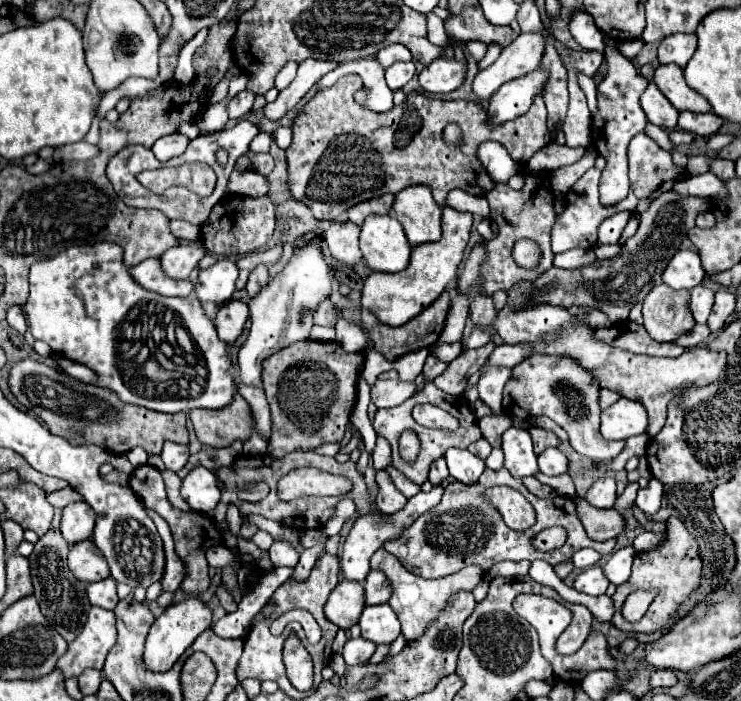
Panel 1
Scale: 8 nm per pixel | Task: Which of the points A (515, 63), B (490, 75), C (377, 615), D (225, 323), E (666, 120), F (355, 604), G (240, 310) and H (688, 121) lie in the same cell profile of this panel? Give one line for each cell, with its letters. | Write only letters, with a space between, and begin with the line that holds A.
A B
C
D G
E
F
H

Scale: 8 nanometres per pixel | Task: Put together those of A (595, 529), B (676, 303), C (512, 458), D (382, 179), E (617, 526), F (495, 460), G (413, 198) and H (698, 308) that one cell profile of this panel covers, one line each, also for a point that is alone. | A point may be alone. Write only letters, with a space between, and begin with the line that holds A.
A E
B
C
D
F
G
H

